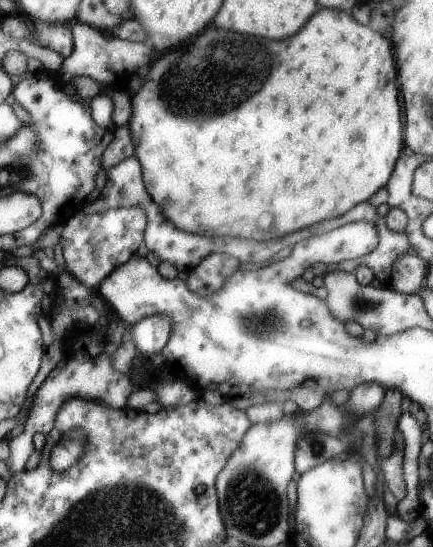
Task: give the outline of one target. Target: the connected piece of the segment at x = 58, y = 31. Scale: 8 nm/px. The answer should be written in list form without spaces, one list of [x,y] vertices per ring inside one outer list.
[[[28,18],[29,22],[37,24],[37,43],[54,50],[67,58],[74,52],[73,28],[66,23],[39,22]]]

